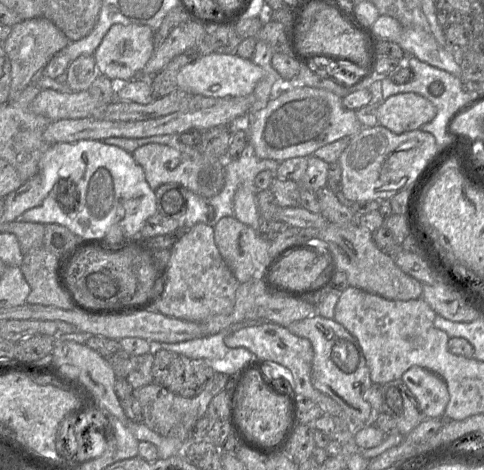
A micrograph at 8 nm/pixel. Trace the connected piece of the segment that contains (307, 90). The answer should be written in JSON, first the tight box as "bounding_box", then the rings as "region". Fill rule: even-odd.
{"bounding_box":[248,85,363,162],"region":[[[292,85],[274,94],[265,107],[250,116],[248,142],[261,159],[281,162],[295,157],[309,157],[320,147],[343,137],[352,137],[363,128],[356,111],[345,108],[342,100],[326,89]]]}

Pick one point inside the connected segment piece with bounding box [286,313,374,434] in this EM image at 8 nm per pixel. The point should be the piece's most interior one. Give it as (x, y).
(339, 370)

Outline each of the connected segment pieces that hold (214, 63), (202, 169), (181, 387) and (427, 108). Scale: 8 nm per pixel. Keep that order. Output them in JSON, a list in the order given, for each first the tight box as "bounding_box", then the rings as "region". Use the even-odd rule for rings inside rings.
[{"bounding_box":[177,52,263,97],"region":[[[212,52],[199,56],[195,61],[183,66],[177,74],[177,89],[189,94],[205,97],[235,97],[253,93],[263,76],[262,68],[251,59],[244,59],[235,53]]]},{"bounding_box":[132,144,224,198],"region":[[[161,144],[141,146],[132,155],[143,168],[146,181],[153,191],[162,184],[174,182],[203,198],[211,198],[224,186],[224,158],[206,156],[203,152],[202,156],[190,157],[175,148]]]},{"bounding_box":[153,349,213,398],"region":[[[164,349],[154,350],[153,382],[184,398],[197,396],[212,378],[213,369],[201,359]]]},{"bounding_box":[377,92,437,134],"region":[[[413,92],[391,95],[377,110],[378,124],[395,134],[420,129],[437,114],[436,107],[428,99]]]}]

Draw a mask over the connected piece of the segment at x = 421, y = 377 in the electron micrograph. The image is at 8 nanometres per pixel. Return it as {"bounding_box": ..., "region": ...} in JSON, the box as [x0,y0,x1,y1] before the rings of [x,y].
{"bounding_box":[401,366,449,418],"region":[[[412,366],[401,377],[425,418],[441,418],[449,402],[447,385],[433,372]]]}

